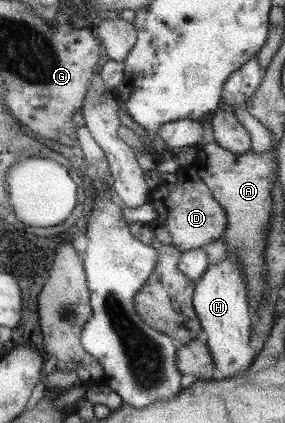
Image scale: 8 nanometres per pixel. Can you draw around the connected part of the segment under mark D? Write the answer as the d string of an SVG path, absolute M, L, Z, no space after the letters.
M190 163L179 166L176 181L172 184L162 183L149 192L148 202L156 211L156 223L163 224L170 237L172 245L180 252L203 248L209 241L219 239L226 228L226 213L212 198L208 187L197 175L195 167Z

